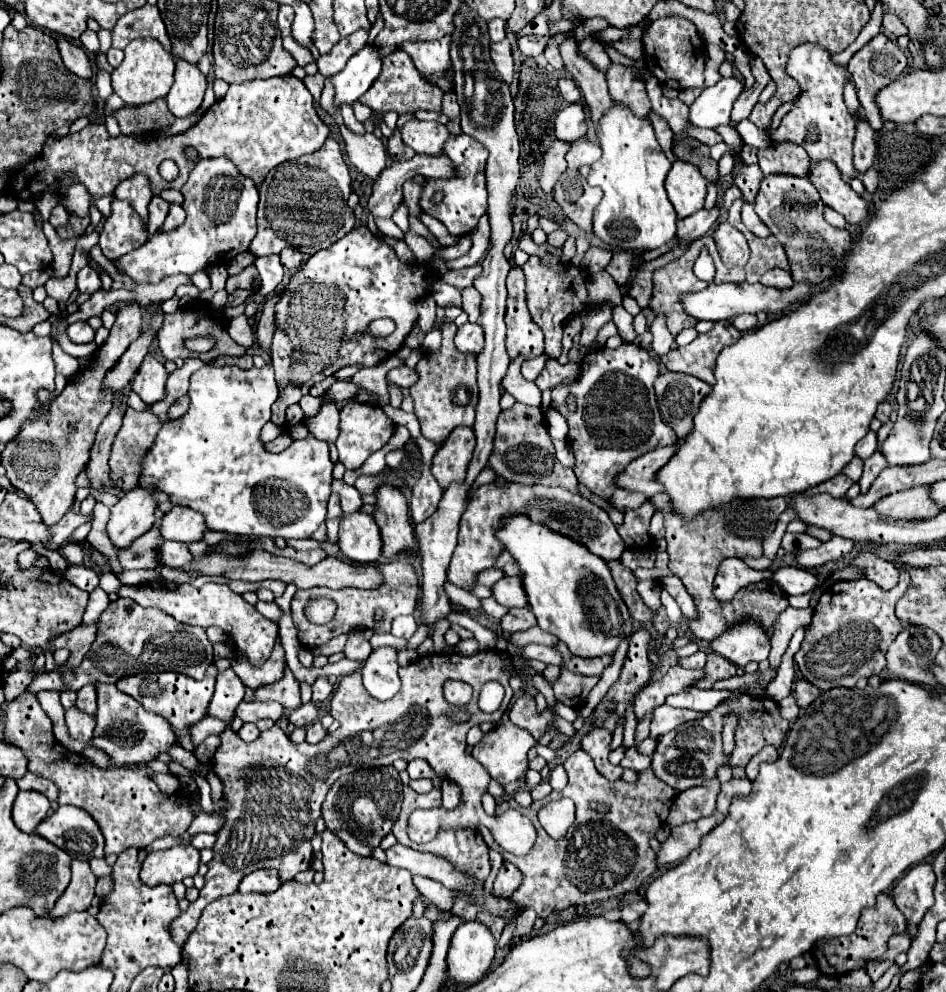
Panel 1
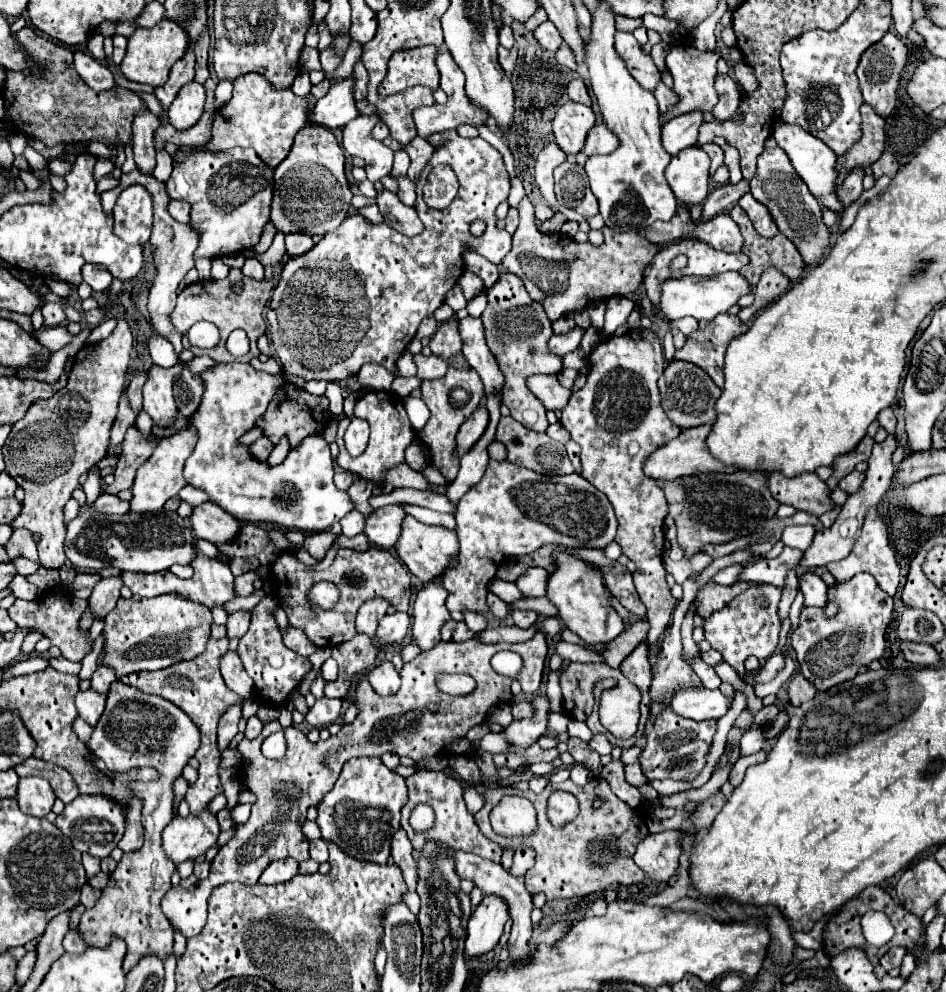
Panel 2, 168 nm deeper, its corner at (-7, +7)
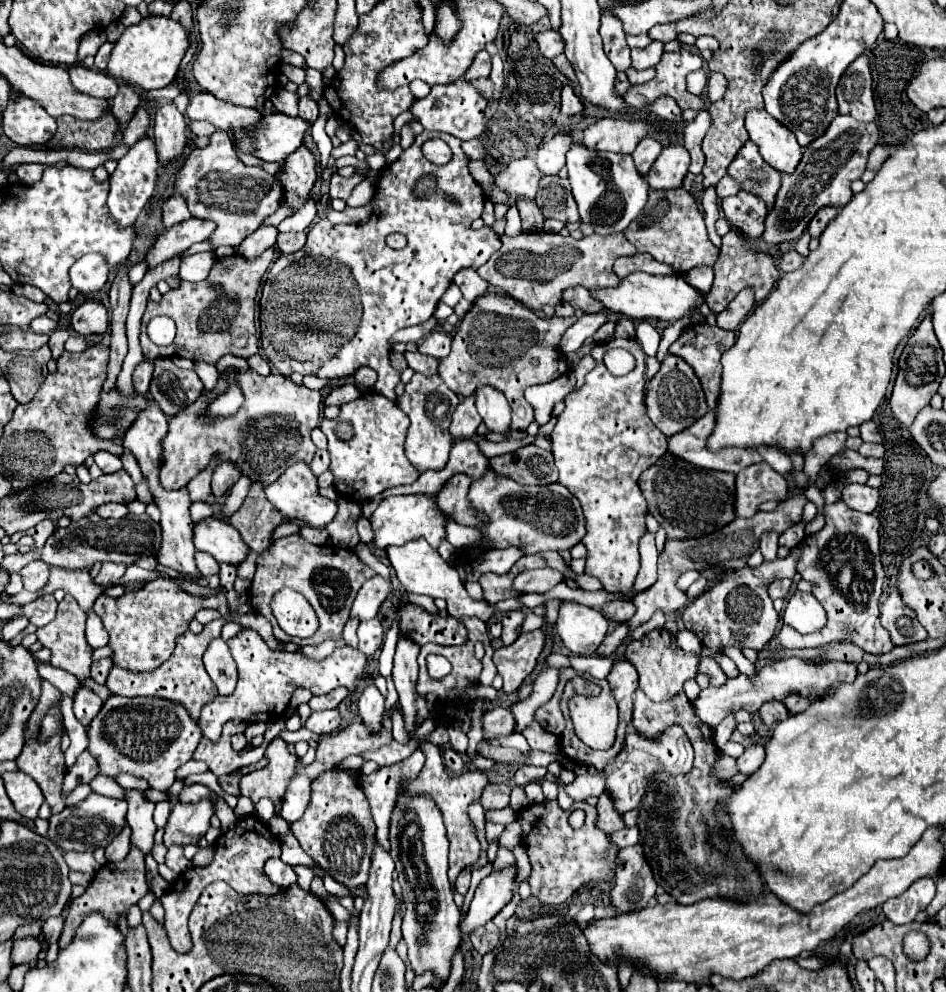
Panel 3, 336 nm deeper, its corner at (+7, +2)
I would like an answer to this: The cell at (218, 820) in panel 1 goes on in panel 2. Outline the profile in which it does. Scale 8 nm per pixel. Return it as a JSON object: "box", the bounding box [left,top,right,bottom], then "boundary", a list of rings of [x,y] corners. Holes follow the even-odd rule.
{"box":[230,805,250,823],"boundary":[[[236,805],[236,807],[232,807],[230,817],[232,817],[234,823],[248,821],[248,817],[250,817],[250,805]]]}

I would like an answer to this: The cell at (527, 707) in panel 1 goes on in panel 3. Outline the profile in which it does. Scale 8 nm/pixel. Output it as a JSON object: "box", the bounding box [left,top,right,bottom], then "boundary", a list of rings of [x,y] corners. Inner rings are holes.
{"box":[482,708,514,742],"boundary":[[[492,708],[482,716],[482,732],[486,742],[494,742],[498,736],[506,736],[514,732],[514,716],[510,708]]]}

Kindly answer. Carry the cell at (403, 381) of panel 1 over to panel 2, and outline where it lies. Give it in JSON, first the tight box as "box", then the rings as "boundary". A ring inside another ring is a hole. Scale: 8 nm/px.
{"box":[414,353,446,379],"boundary":[[[422,353],[414,355],[414,363],[418,367],[418,373],[416,377],[420,379],[438,379],[438,377],[444,377],[446,373],[446,363],[440,359],[440,357],[424,357]]]}

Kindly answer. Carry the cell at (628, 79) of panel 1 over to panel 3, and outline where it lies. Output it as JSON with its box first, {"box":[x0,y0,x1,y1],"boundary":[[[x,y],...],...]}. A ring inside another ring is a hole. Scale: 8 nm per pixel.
{"box":[600,10,630,72],"boundary":[[[602,10],[602,22],[600,22],[600,36],[604,42],[604,52],[614,64],[616,70],[626,72],[630,68],[630,46],[626,44],[626,34],[622,30],[622,22],[610,12]]]}

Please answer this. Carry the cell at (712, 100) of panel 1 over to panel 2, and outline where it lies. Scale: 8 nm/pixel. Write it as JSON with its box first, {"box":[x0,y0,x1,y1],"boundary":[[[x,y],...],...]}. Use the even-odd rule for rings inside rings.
{"box":[662,109,704,155],"boundary":[[[700,109],[678,115],[678,117],[670,119],[668,123],[664,123],[664,127],[662,127],[664,149],[668,149],[670,155],[676,155],[682,149],[696,145],[698,129],[702,123],[704,123],[704,111],[700,111]]]}

